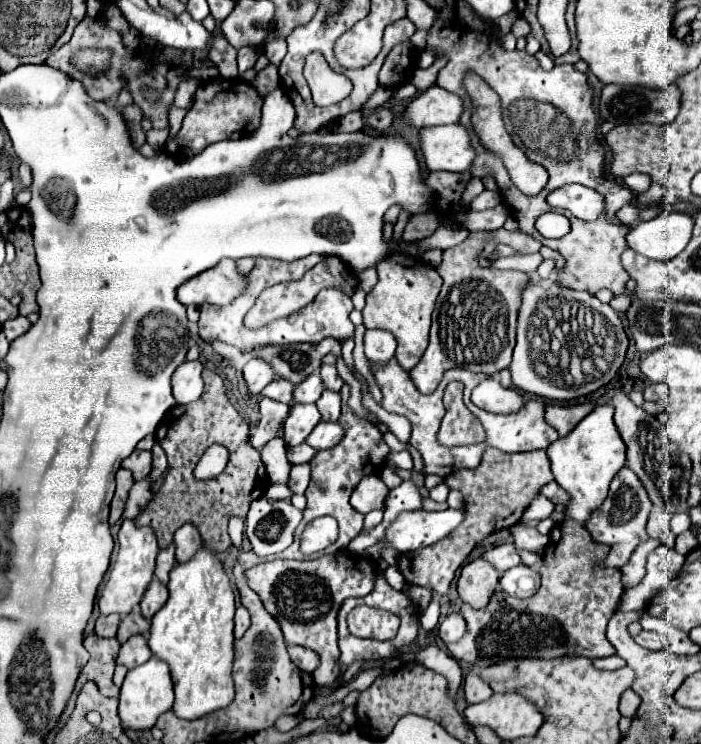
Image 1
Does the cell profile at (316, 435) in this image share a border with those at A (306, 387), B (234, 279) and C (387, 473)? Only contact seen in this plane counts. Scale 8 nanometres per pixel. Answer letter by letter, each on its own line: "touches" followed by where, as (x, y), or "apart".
A: apart
B: apart
C: apart

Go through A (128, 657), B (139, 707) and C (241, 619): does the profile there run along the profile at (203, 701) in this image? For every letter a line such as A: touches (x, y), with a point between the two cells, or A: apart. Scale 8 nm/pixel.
A: touches (148, 646)
B: touches (169, 675)
C: touches (233, 623)

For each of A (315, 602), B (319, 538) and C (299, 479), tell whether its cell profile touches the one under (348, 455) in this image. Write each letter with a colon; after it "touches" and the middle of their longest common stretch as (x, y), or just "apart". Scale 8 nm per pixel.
A: touches (329, 554)
B: touches (328, 545)
C: touches (310, 478)

